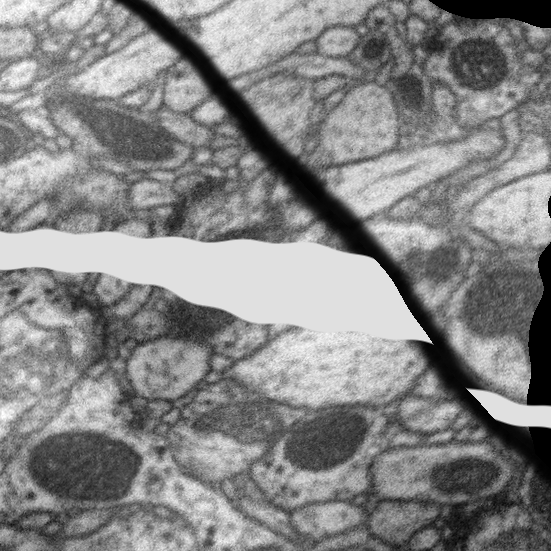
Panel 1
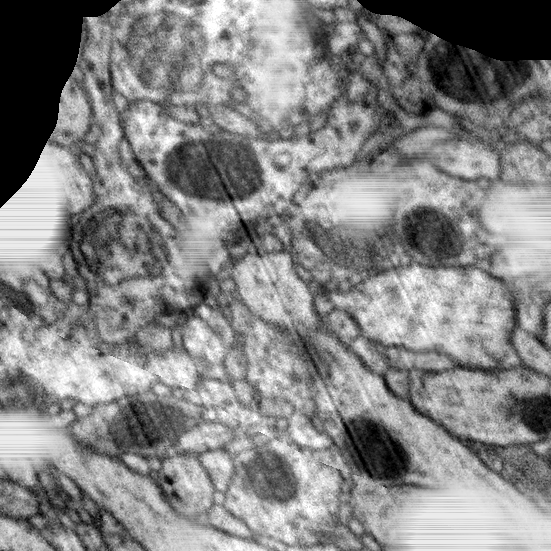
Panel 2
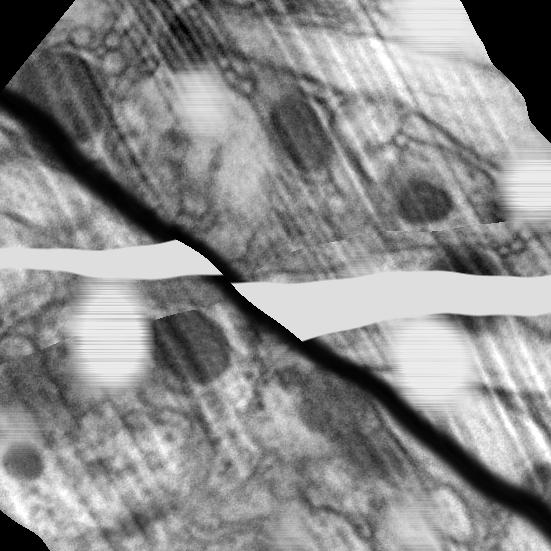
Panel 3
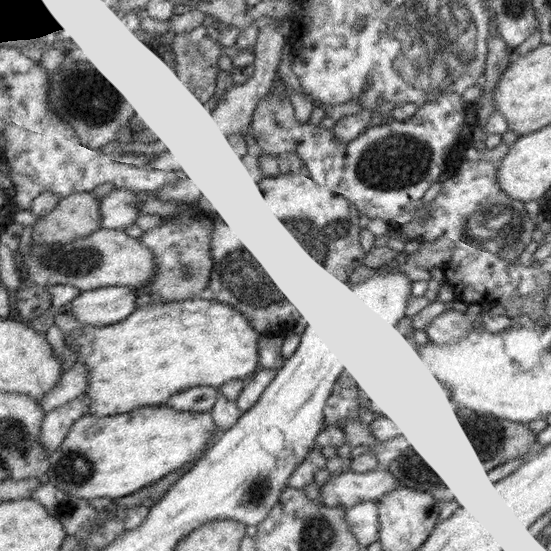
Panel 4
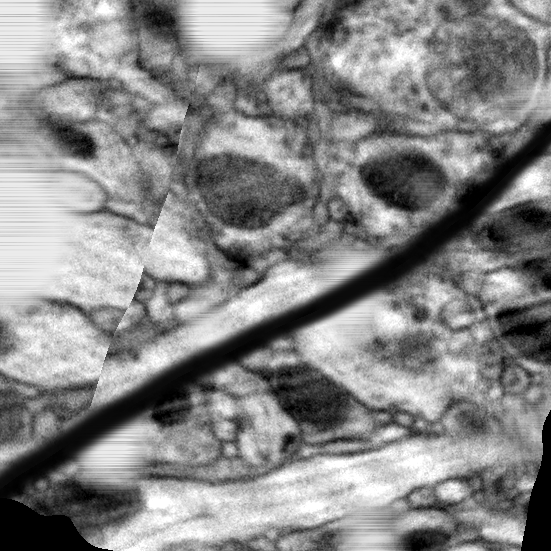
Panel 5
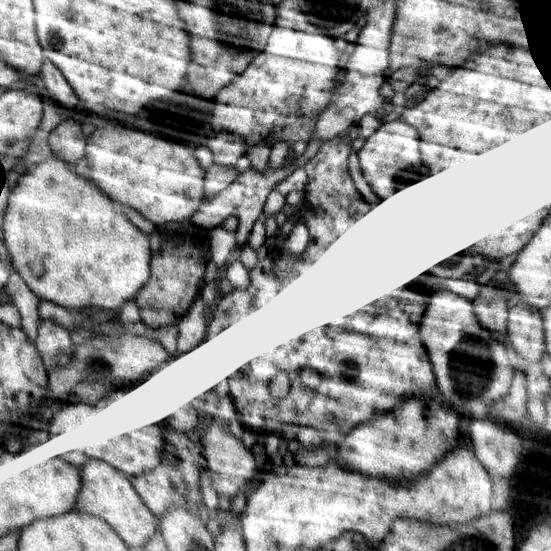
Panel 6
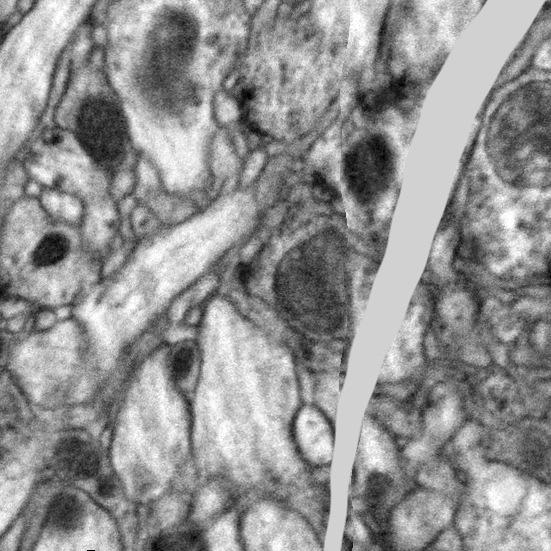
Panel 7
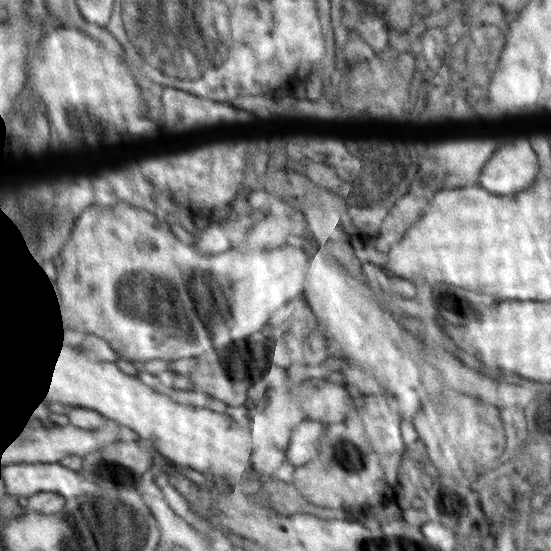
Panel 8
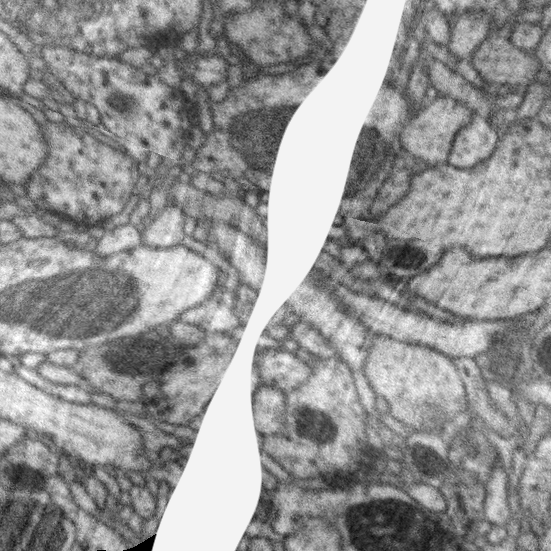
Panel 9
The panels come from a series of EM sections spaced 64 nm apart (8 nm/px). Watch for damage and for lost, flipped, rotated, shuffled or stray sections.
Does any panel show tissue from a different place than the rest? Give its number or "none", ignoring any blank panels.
6

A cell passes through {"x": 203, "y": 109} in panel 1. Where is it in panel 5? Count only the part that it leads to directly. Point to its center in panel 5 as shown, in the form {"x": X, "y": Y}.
{"x": 223, "y": 409}

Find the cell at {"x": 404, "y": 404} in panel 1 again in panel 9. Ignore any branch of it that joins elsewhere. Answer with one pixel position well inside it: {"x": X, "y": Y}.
{"x": 475, "y": 143}

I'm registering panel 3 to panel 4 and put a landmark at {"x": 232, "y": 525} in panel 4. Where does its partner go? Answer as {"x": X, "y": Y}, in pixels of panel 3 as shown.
{"x": 511, "y": 268}

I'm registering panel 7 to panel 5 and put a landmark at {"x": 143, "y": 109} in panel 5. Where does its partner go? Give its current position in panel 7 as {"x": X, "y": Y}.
{"x": 441, "y": 441}

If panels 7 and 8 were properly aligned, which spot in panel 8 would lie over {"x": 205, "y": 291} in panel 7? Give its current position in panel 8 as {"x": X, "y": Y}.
{"x": 380, "y": 276}

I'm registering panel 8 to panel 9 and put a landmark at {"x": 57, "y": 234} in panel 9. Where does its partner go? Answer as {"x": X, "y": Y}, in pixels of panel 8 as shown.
{"x": 159, "y": 211}

